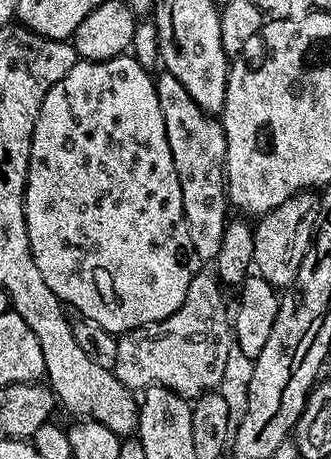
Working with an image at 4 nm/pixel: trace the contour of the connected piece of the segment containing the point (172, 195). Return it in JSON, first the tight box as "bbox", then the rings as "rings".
{"bbox":[26,54,192,338],"rings":[[[130,54],[117,56],[115,60],[99,60],[97,62],[79,62],[68,75],[63,78],[56,86],[52,86],[52,90],[46,95],[43,102],[43,108],[40,110],[38,121],[35,124],[34,141],[31,143],[31,160],[30,173],[27,176],[26,190],[26,218],[27,232],[30,239],[31,254],[34,255],[35,265],[39,268],[40,274],[43,275],[43,280],[48,286],[48,290],[62,302],[67,309],[75,308],[80,315],[86,320],[91,320],[98,328],[103,328],[106,332],[111,332],[114,338],[121,338],[127,334],[137,333],[139,330],[146,330],[149,324],[158,324],[169,321],[170,317],[174,316],[179,307],[185,302],[185,296],[188,294],[189,284],[192,279],[192,272],[186,269],[186,264],[182,261],[182,244],[184,248],[184,240],[178,237],[178,227],[183,227],[186,215],[184,214],[184,202],[182,201],[182,187],[178,181],[176,174],[176,166],[172,158],[172,150],[168,146],[168,134],[164,126],[164,114],[160,106],[160,98],[156,87],[155,77],[149,76],[136,61],[130,57]]]}

